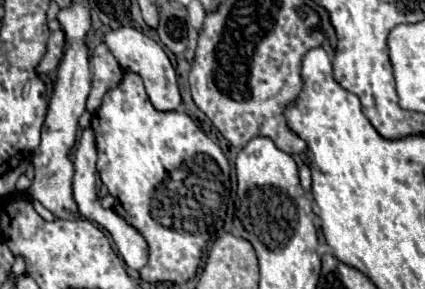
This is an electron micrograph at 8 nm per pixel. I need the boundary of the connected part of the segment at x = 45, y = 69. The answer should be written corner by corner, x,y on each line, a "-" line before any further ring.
58,29
58,31
50,33
48,45
46,45
46,53
44,53
42,61
36,67
36,73
46,75
46,73
54,71
58,67
60,59
62,59
62,51
64,51
64,33

